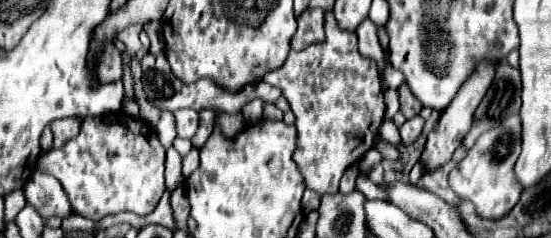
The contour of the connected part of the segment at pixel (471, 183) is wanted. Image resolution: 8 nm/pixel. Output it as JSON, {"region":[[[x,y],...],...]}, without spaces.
{"region":[[[514,114],[504,124],[482,134],[476,144],[470,148],[466,158],[450,172],[450,188],[462,198],[474,202],[478,214],[482,218],[502,218],[508,214],[522,194],[522,184],[514,176],[514,164],[520,156],[520,116]]]}

